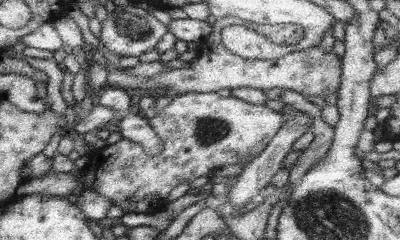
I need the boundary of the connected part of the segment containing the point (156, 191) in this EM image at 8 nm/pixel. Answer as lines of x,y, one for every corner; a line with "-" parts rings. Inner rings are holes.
184,93
172,99
170,105
166,105
162,111
158,111
152,119
148,119
150,127
156,131
156,135
162,141
162,151
158,155
146,153
142,147
138,147
134,141
122,139
118,143
106,145
102,149
94,149
88,163
82,169
76,169
74,173
54,173
42,179
28,179
22,181
22,185
16,189
16,197
20,195
58,195
66,197
72,195
74,189
82,191
94,191
106,199
110,199
114,205
118,205
124,213
158,213
162,205
168,203
168,193
180,185
184,179
196,179
200,175
208,175
210,169
238,163
248,155
260,155
268,143
274,139
278,129
284,125
284,117
278,111
272,111
264,105
250,105
246,101
240,101
236,97
220,97
218,93

